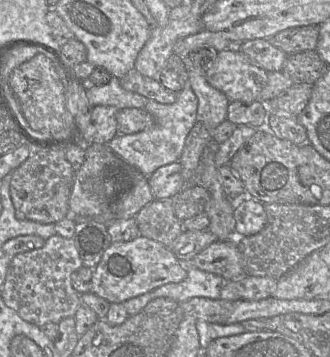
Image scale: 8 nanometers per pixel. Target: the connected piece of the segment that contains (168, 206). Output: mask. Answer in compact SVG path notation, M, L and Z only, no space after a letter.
M154 199L135 216L140 234L171 249L184 232L183 222L174 212L172 200Z

